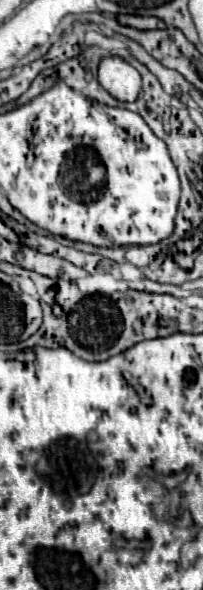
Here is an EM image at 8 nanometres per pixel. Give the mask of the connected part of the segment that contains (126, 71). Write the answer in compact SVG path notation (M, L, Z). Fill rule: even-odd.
M116 56L102 60L102 68L98 68L98 80L102 88L120 102L134 102L142 88L138 70Z

